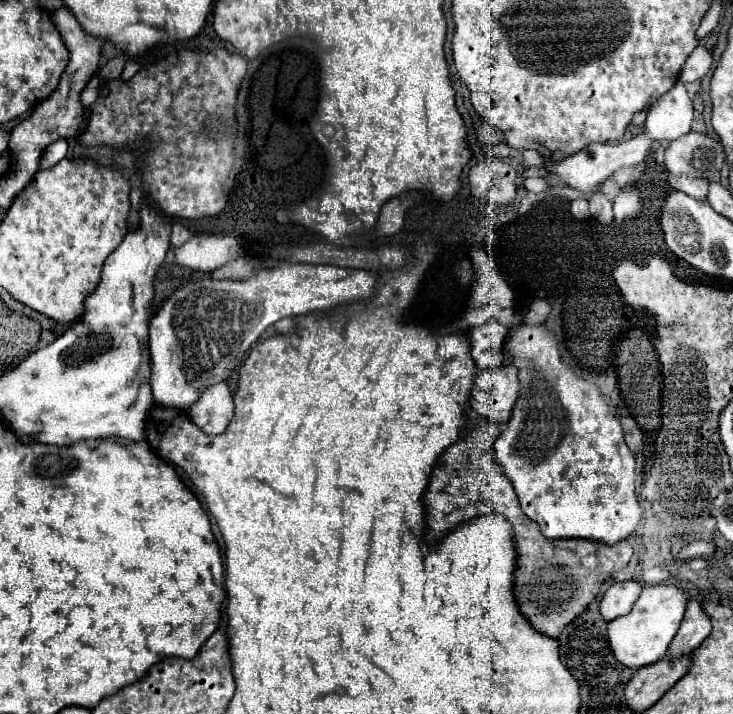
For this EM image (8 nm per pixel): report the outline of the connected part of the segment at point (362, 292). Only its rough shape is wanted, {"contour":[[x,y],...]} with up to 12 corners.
{"contour":[[254,266],[150,318],[154,402],[188,410],[274,322],[368,300],[366,270]]}

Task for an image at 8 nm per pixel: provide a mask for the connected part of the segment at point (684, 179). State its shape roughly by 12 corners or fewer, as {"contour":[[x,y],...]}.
{"contour":[[674,176],[668,184],[698,200],[706,200],[708,182],[702,178]]}

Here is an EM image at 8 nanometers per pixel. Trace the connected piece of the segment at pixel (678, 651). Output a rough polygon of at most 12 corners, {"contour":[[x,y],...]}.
{"contour":[[702,596],[686,614],[670,644],[668,658],[690,654],[710,634]]}

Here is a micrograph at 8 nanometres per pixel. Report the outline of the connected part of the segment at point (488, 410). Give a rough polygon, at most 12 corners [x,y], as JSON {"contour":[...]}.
{"contour":[[514,366],[482,370],[470,406],[492,424],[510,420]]}

